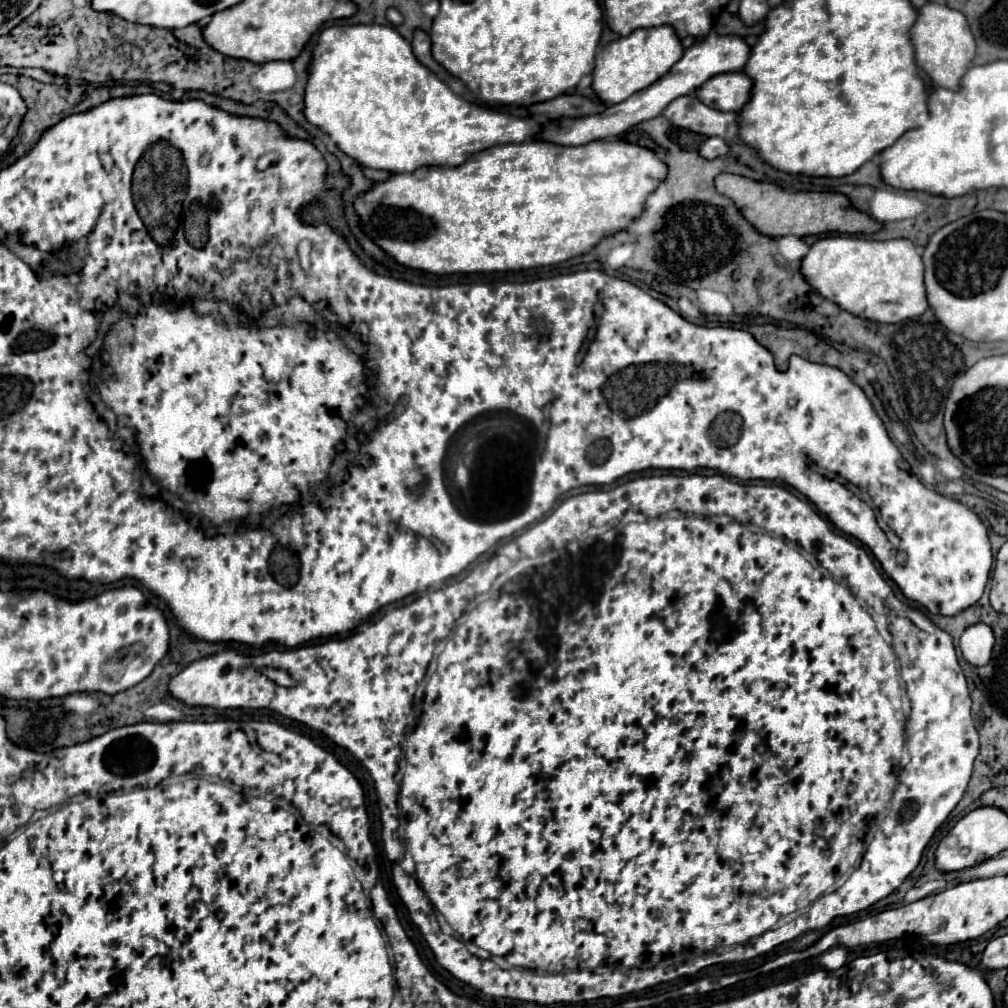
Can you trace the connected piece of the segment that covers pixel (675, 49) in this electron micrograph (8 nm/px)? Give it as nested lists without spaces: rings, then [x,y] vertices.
[[[655,26],[655,28],[639,28],[633,30],[629,36],[617,38],[607,44],[595,60],[593,70],[593,90],[605,104],[619,104],[633,96],[635,92],[647,88],[663,74],[671,70],[675,62],[683,56],[681,38],[675,34],[673,26]]]

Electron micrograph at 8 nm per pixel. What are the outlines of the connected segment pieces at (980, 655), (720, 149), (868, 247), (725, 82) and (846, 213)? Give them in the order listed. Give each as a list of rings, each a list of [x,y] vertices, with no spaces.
[[[987,624],[969,626],[959,640],[963,658],[973,666],[985,666],[991,660],[993,644],[995,644],[995,636]]]
[[[707,138],[705,144],[701,146],[701,156],[705,158],[719,158],[719,156],[727,156],[729,154],[729,146],[723,138]]]
[[[831,236],[817,240],[811,246],[809,254],[803,258],[801,272],[821,296],[835,302],[839,308],[867,320],[895,324],[909,318],[917,318],[929,308],[925,296],[923,252],[924,247],[917,247],[911,240],[879,242],[879,240],[853,238],[853,236]]]
[[[729,72],[713,76],[695,94],[697,98],[701,98],[701,102],[713,106],[715,110],[739,112],[751,98],[751,88],[753,80],[747,74]]]
[[[719,174],[715,178],[717,190],[731,198],[743,216],[767,236],[811,236],[825,232],[841,234],[873,234],[883,228],[881,222],[865,212],[859,212],[845,194],[837,192],[785,192],[773,182],[757,182],[737,174]]]

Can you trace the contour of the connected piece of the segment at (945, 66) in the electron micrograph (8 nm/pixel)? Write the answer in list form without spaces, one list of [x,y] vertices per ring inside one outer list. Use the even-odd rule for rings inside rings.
[[[927,2],[919,10],[919,18],[911,30],[911,36],[915,44],[917,64],[929,74],[933,84],[947,90],[959,90],[961,78],[965,76],[965,70],[969,70],[971,60],[975,58],[975,50],[977,50],[967,18],[949,6]]]

